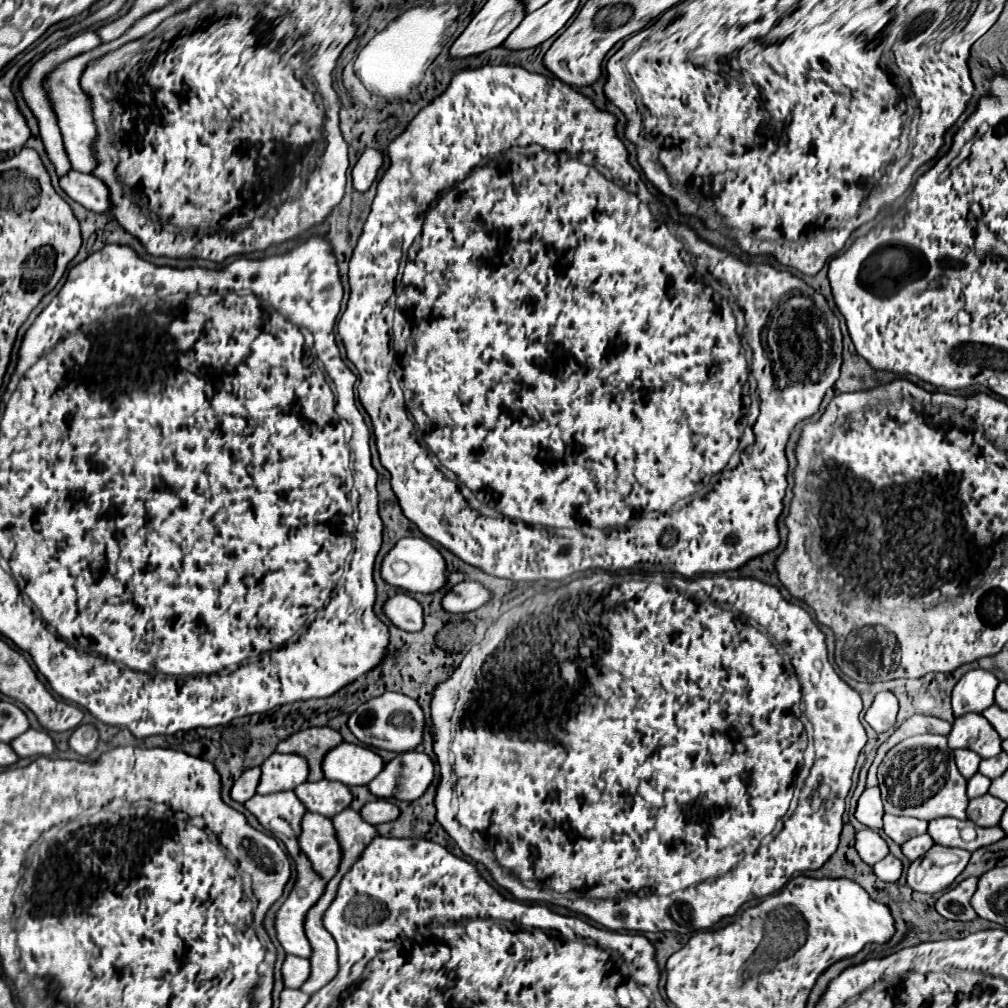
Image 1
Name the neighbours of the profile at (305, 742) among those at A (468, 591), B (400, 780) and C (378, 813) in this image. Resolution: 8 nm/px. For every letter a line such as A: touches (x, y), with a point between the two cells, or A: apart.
A: apart
B: apart
C: apart

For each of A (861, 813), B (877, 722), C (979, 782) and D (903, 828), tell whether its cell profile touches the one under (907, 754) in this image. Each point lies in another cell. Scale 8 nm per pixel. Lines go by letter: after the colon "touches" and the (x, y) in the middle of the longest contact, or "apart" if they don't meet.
A: touches (881, 799)
B: apart
C: touches (966, 790)
D: touches (907, 816)

